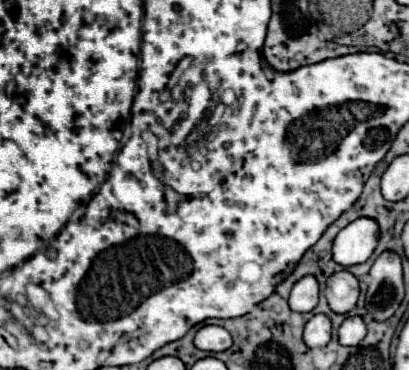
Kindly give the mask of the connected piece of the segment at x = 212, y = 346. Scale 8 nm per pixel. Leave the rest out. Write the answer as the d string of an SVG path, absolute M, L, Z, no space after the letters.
M203 326L195 334L195 346L207 352L221 352L231 346L231 334L221 326Z

